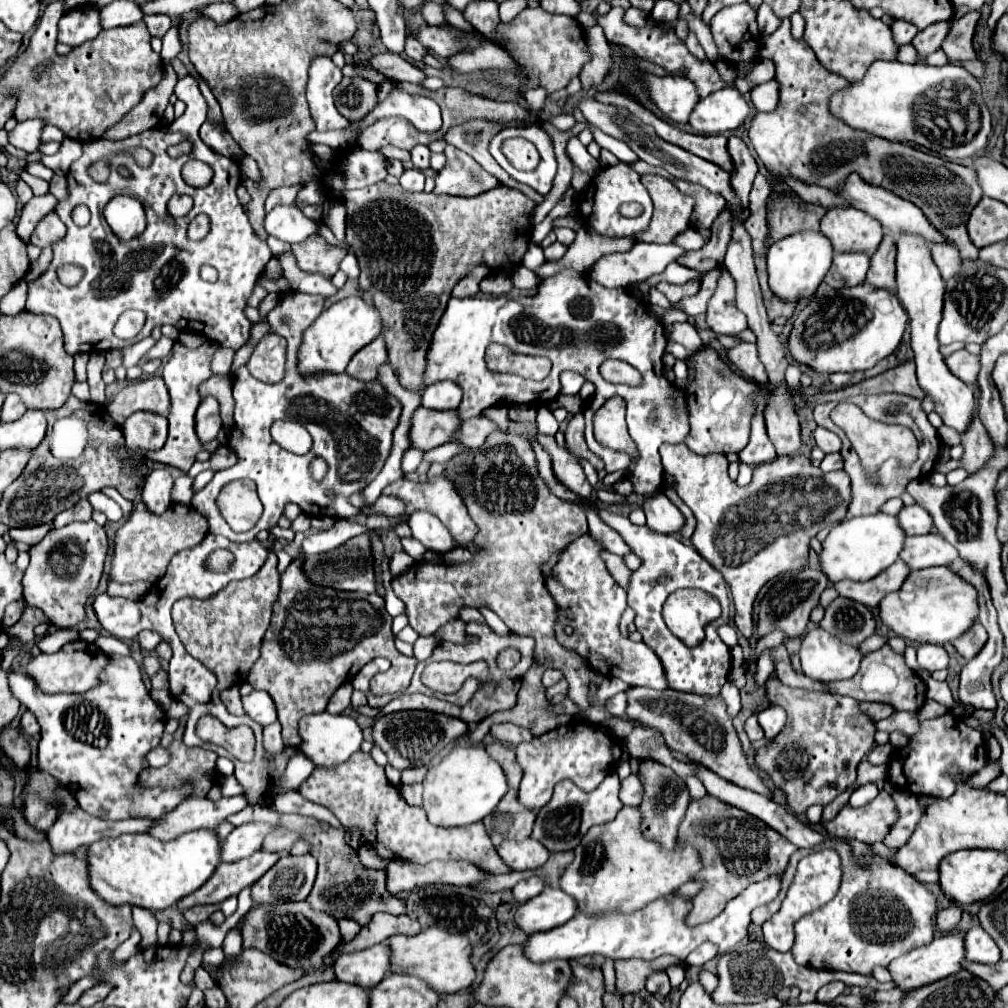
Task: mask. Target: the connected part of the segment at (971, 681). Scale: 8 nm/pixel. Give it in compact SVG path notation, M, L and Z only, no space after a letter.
M964 562L964 566L958 570L958 574L970 582L978 594L980 594L980 624L988 630L990 638L986 642L986 646L982 648L982 652L978 656L974 656L960 672L960 700L968 706L974 706L974 708L984 708L984 710L996 710L996 698L994 698L994 692L992 692L992 672L996 670L996 666L1002 662L1004 658L1004 652L1002 652L1002 632L998 628L998 622L996 622L996 612L994 612L994 606L992 606L992 596L990 596L990 586L986 584L986 578L982 576L982 572L978 572L978 568L970 566Z

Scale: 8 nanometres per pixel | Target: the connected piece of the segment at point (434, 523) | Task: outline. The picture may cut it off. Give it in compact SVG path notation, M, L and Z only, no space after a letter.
M414 512L408 518L408 526L416 540L420 540L422 544L433 544L426 546L427 550L445 554L458 547L448 529L430 512Z

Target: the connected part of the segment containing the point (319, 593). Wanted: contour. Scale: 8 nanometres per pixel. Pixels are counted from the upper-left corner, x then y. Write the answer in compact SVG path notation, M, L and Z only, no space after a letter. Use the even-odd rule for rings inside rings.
M304 554L296 556L282 574L278 602L270 632L262 642L262 656L250 670L248 682L254 690L266 690L278 708L282 738L286 746L302 744L298 722L302 716L326 710L332 694L344 682L350 682L364 664L382 656L392 660L394 692L406 690L416 668L416 658L408 658L394 648L390 614L384 610L384 598L378 594L354 594L334 588L316 588L302 572ZM370 620L370 622L352 622Z

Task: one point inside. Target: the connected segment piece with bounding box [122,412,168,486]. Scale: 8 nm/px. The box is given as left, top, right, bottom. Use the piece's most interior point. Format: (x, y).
(145, 431)

